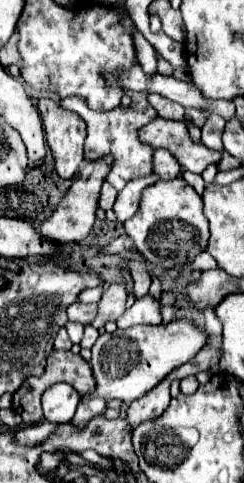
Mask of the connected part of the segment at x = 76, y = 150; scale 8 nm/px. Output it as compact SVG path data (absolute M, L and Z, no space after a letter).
M50 98L38 100L38 112L44 122L46 140L54 156L54 170L60 178L74 178L80 164L84 162L84 140L86 124L74 112L60 108Z

